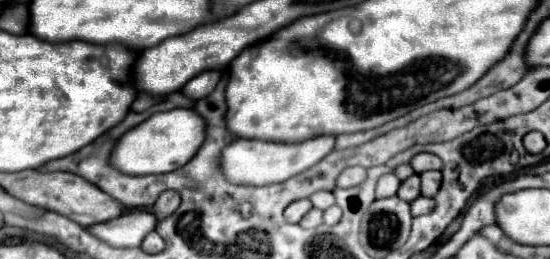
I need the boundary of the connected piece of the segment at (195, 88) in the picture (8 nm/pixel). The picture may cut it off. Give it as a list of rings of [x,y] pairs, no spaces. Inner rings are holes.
[[[217,70],[201,72],[193,80],[189,80],[189,84],[185,84],[185,88],[181,88],[181,94],[187,96],[187,98],[191,98],[191,100],[205,98],[217,86],[219,78],[221,78],[221,72],[217,72]]]

